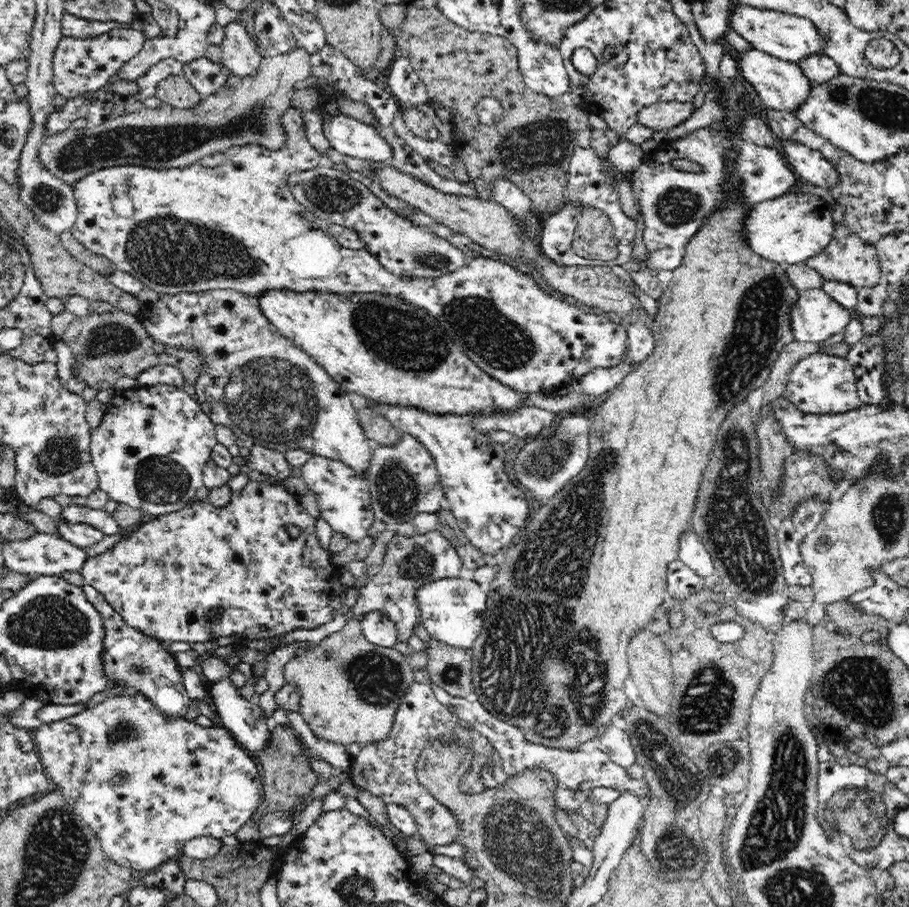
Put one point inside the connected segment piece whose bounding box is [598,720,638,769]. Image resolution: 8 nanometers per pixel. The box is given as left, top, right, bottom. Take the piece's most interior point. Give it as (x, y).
(614, 742)

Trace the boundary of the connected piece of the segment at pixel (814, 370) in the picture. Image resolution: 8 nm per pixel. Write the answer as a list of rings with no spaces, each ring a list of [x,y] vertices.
[[[818,352],[798,360],[786,376],[783,397],[806,414],[846,412],[862,406],[856,385],[855,372],[847,357]]]

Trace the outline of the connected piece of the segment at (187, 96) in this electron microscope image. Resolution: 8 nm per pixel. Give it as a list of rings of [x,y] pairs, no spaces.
[[[185,74],[169,76],[162,80],[155,96],[166,106],[181,110],[198,106],[204,97],[192,86]]]

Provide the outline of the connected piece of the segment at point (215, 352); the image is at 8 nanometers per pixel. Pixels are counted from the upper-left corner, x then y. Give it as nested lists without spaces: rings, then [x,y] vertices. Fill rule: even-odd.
[[[211,290],[205,293],[178,293],[170,298],[163,298],[160,302],[154,304],[144,304],[139,310],[138,316],[141,323],[146,327],[146,330],[150,332],[150,335],[156,339],[156,341],[162,341],[168,345],[176,345],[176,347],[196,347],[204,349],[205,357],[207,360],[207,367],[203,372],[204,376],[198,379],[195,384],[197,401],[201,404],[201,407],[206,414],[210,415],[210,418],[218,424],[224,424],[229,426],[236,437],[241,438],[246,445],[260,445],[270,450],[275,450],[281,453],[287,450],[302,449],[311,455],[322,455],[326,458],[338,459],[344,464],[348,465],[355,473],[362,475],[365,480],[368,480],[367,472],[371,465],[372,448],[368,445],[368,439],[362,430],[358,419],[356,419],[356,412],[350,398],[348,397],[348,391],[338,384],[324,369],[323,366],[317,363],[309,354],[304,353],[299,348],[291,346],[286,338],[283,338],[278,331],[272,329],[267,316],[263,311],[256,307],[254,302],[258,300],[252,300],[242,293],[235,290]]]

